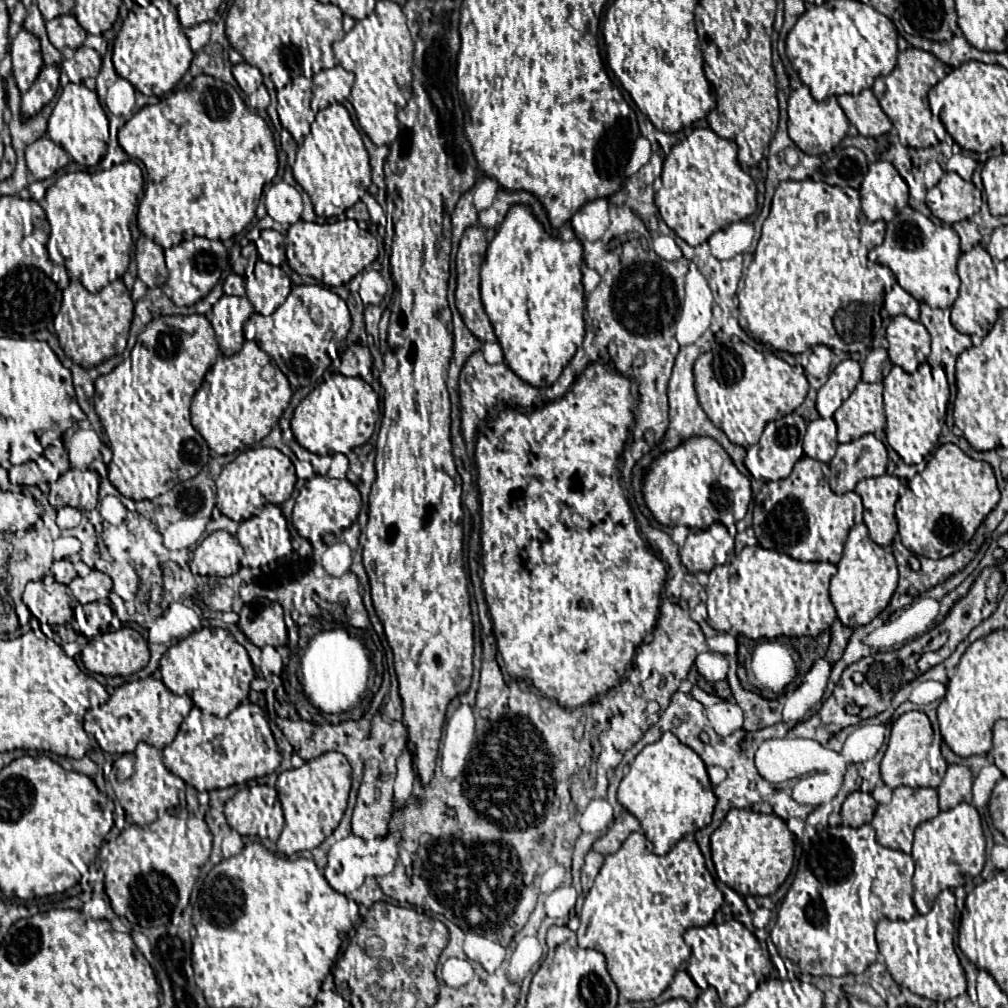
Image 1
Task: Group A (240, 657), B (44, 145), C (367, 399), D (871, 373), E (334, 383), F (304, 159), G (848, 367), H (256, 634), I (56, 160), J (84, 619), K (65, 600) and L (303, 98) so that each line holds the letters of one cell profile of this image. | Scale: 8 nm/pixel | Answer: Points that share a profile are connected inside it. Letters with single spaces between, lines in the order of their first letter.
A
B I
C E
D
F
G
H
J
K
L

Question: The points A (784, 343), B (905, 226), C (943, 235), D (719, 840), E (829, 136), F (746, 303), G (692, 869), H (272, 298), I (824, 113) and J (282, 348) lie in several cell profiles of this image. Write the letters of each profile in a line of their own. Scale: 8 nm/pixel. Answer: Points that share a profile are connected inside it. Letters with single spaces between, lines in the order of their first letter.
A F
B C
D
E I
G
H
J

